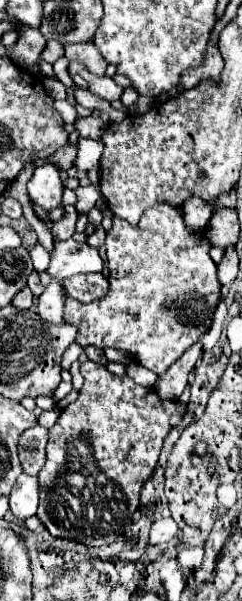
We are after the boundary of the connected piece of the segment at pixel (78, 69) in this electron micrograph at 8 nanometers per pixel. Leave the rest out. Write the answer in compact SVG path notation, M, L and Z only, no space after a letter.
M72 61L70 67L68 67L68 71L70 71L72 77L74 77L74 75L80 75L80 77L88 83L88 89L90 89L92 93L96 93L98 97L106 99L106 101L116 101L116 99L120 99L120 95L122 95L122 91L124 91L124 89L120 89L120 85L116 85L116 83L112 81L112 77L108 77L108 75L98 77L98 75L94 75L94 73L90 73L90 71L88 71L82 63L78 63L78 61Z

